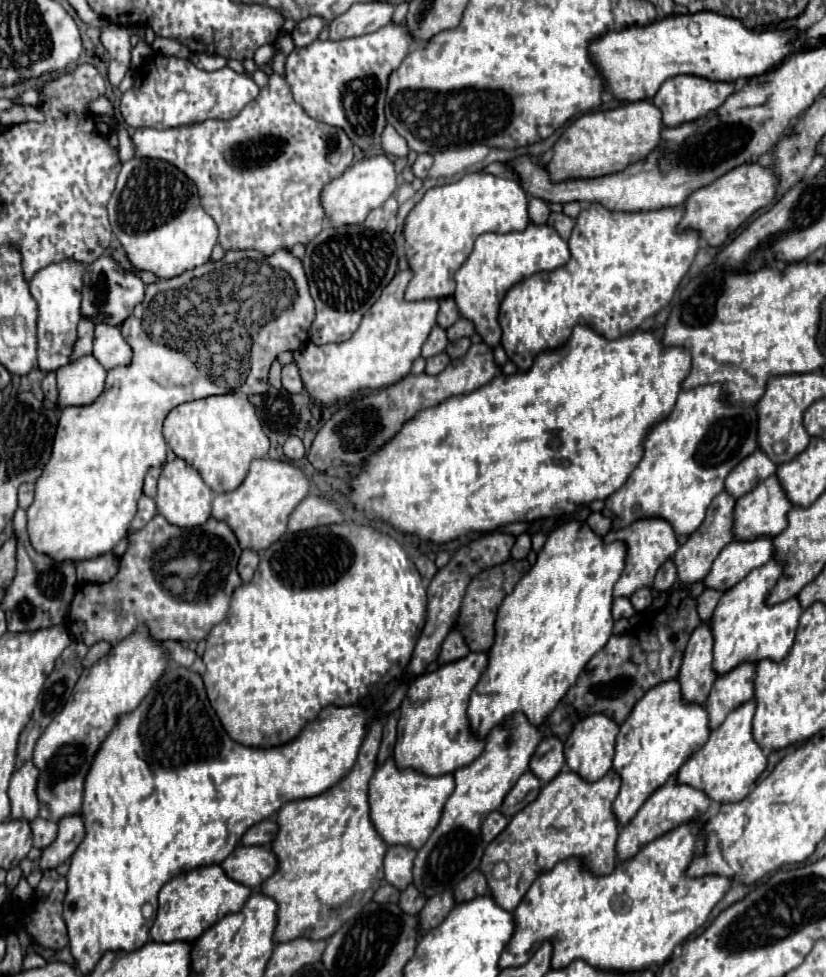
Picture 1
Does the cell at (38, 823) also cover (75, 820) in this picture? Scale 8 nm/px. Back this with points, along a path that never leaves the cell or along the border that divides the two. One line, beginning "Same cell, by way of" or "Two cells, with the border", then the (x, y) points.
Two cells, with the border (41, 850), (44, 850), (46, 847), (48, 847), (48, 845), (51, 845), (56, 840), (59, 831), (58, 824)

